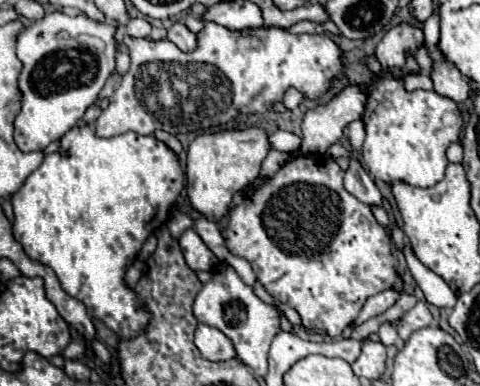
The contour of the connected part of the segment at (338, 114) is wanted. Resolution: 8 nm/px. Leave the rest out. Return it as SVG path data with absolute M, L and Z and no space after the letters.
M345 87L331 103L305 113L303 117L303 155L325 155L325 151L337 143L345 127L361 119L365 109L365 95L359 87Z

